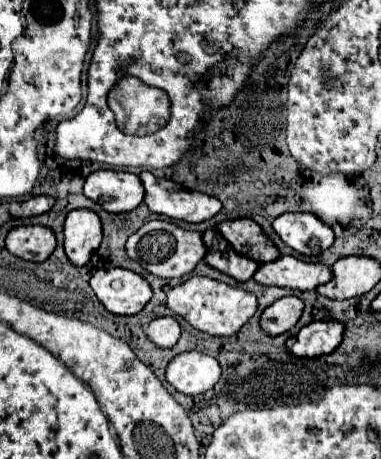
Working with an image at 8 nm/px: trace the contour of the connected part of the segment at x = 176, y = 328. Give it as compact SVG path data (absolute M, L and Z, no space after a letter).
M158 317L148 325L146 335L158 347L174 347L180 337L180 323L174 317Z

